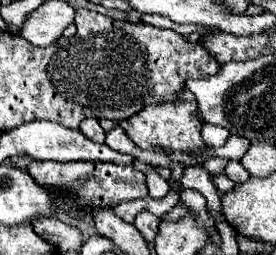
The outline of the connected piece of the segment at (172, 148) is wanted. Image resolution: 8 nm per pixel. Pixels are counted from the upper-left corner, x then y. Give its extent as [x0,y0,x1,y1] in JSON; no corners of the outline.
[121,102,207,166]

